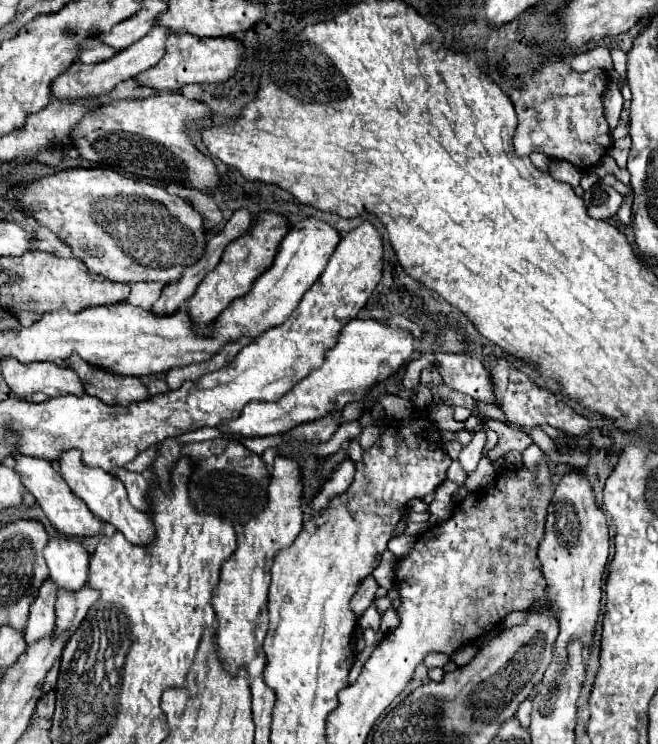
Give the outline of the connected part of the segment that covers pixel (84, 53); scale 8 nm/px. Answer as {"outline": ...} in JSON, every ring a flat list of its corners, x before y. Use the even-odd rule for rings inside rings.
{"outline":[[92,38,92,40,84,42,84,48,80,48,80,62,82,64,98,64,98,62,108,60,114,54,116,54,114,48,110,48,110,46]]}

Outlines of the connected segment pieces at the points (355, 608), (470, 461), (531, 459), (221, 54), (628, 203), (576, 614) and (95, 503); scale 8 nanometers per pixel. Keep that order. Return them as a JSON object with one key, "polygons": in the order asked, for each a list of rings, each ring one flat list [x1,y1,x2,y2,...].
{"polygons":[[[368,576,368,578,360,584,356,596,352,596,352,614,356,616,356,620,360,620,362,614,366,612,366,608,374,602,374,592,376,592,376,590,378,590,378,584,376,584,376,580,374,580,372,576]],[[476,430,472,434,472,440,462,448,462,452,458,456,458,460,466,472,472,472,476,468,478,460,482,458,482,450,484,450,484,430]],[[530,444,526,448,526,466,528,466,528,470,536,470,536,464,542,456,544,456,544,452,536,444]],[[170,34,166,40,164,58,142,72,134,80,140,86,148,86,156,92,160,90,178,90,184,84,202,84,202,82,226,82,234,76,240,60,244,56,244,46,234,38,198,38,192,34]],[[624,196,620,212,616,216,618,216,618,220,622,224,630,224,630,218,632,218,632,196]],[[578,470,566,472,554,490,554,498,548,506,546,534,538,546,538,558,548,582,546,600,554,608,560,624,560,634,554,646,554,658,558,662,566,662,566,646,572,638,582,640,586,646,592,644,602,598,604,568,608,562,608,544,608,522,596,504,586,474]],[[74,448,68,450,68,452,64,452,64,456,60,456,60,460,58,460,60,474,70,484,70,490,90,508,90,512,94,516,98,516,104,522,114,524,116,530,120,530,132,544,138,544,138,546,150,544,154,540,152,520,144,512,140,512,134,506,130,506,130,502,126,498,124,484,116,476,112,476,112,474,100,470,100,468,88,468,88,466,84,466,80,460,82,460,80,452,74,450]]]}

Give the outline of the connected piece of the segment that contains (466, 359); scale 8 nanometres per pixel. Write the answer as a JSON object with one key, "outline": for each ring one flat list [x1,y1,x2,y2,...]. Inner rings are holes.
{"outline":[[436,352,436,368,446,386,470,394,478,402,496,404,492,378,482,360,472,354,442,354]]}

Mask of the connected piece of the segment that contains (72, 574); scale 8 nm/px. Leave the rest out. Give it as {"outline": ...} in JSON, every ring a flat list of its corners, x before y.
{"outline":[[64,536,50,538,48,544,46,544,46,548,44,548,44,558,46,558,48,570,50,570,50,578,60,588,80,590,88,582,88,560,90,560,90,554,88,554,88,550,84,548,84,544,80,540,74,540,74,538,68,540]]}

